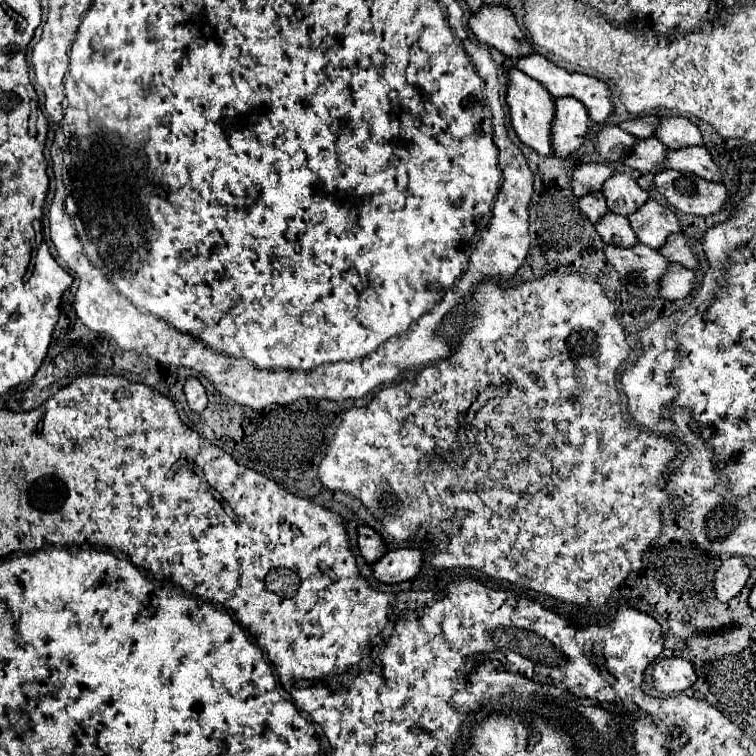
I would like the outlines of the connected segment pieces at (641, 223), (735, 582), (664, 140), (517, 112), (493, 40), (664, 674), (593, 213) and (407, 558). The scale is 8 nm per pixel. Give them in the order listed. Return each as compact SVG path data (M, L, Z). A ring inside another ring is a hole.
M647 200L637 212L629 214L627 218L637 240L653 250L659 250L665 244L667 236L679 232L679 222L675 214L655 200Z
M737 556L727 558L723 566L715 572L715 580L713 580L717 600L729 602L733 596L737 596L743 590L747 578L749 578L749 566Z
M663 116L663 118L659 118L655 136L657 136L657 140L661 140L661 144L665 144L671 150L703 144L699 128L683 116Z
M509 68L509 84L507 84L507 104L509 104L509 114L511 114L511 124L519 136L519 140L533 148L535 152L543 156L551 156L551 120L553 120L553 98L545 90L543 84L537 80L529 78L517 68Z
M483 4L477 12L471 14L469 28L473 30L479 42L491 44L513 60L533 52L531 44L517 26L511 10L505 6Z
M663 658L657 660L653 668L653 684L659 692L665 692L667 696L679 694L687 688L691 688L697 680L697 674L689 660L683 658Z
M591 192L585 194L583 198L579 198L579 208L587 214L587 218L595 224L603 214L609 212L607 204L605 204L605 196L603 192Z
M405 548L405 550L391 550L381 560L373 564L375 578L383 584L395 584L411 580L419 574L423 566L423 550L419 548Z

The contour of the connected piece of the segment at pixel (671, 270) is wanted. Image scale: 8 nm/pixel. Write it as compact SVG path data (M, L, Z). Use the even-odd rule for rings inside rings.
M669 262L669 268L665 270L665 276L661 278L661 298L667 300L679 300L685 298L693 288L693 270Z

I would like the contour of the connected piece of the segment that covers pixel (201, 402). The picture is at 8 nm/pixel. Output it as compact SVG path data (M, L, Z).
M189 378L185 382L185 396L187 396L187 404L193 412L201 414L207 408L207 392L197 378Z

